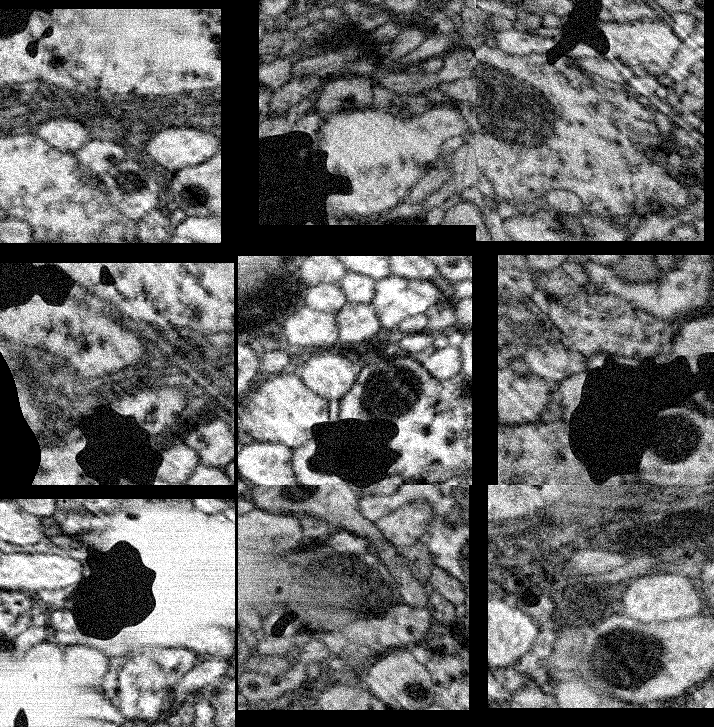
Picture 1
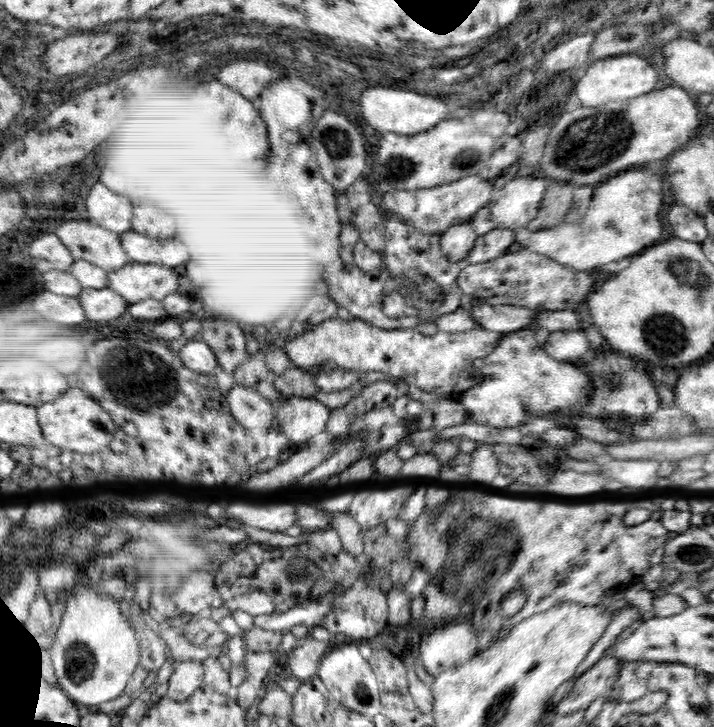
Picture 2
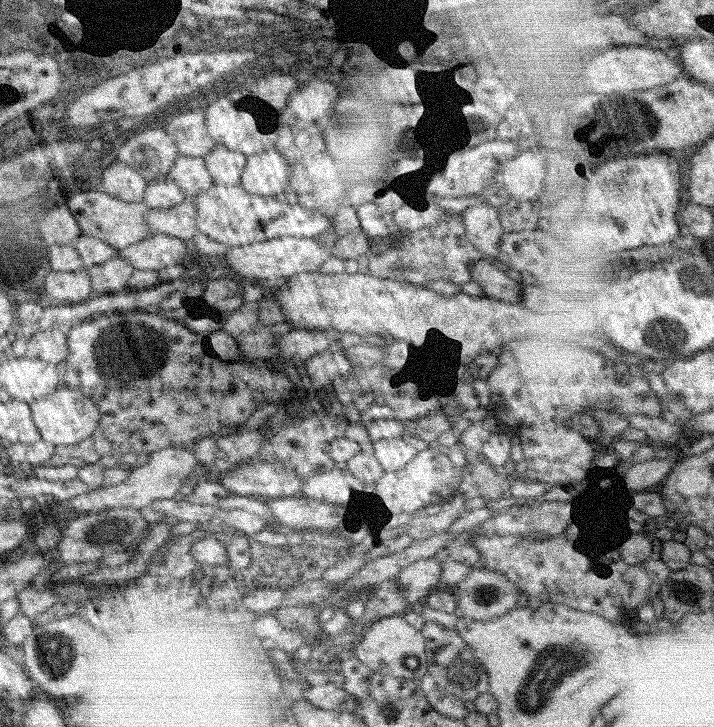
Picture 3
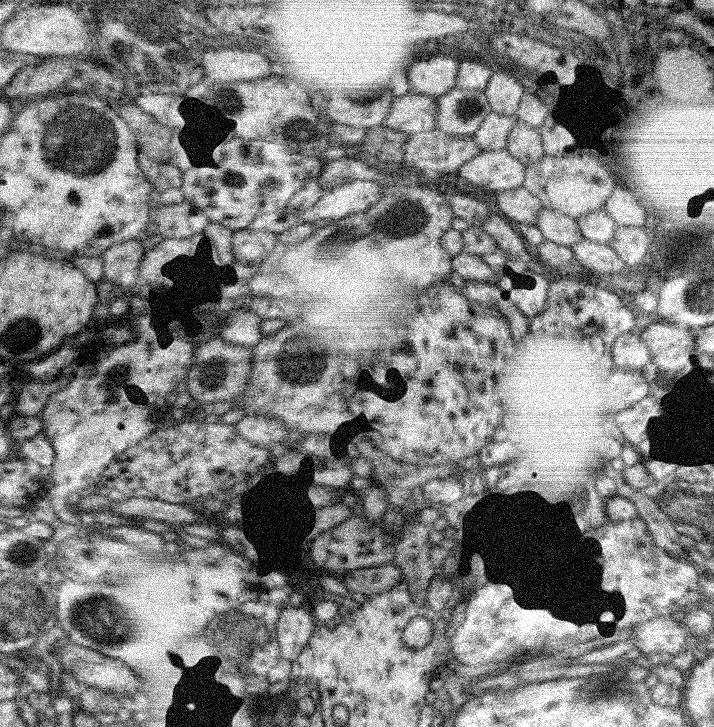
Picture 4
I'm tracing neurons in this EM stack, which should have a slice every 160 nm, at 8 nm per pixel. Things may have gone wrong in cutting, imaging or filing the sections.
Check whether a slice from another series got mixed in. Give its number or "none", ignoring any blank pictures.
none

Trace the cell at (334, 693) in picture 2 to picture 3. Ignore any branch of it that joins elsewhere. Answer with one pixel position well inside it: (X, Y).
(390, 647)

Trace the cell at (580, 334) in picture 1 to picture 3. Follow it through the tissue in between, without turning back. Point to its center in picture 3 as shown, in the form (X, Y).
(540, 258)

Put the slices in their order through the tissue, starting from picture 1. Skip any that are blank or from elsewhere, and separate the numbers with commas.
1, 2, 3, 4

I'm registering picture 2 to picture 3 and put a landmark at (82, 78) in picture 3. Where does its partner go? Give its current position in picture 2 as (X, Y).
(59, 84)

